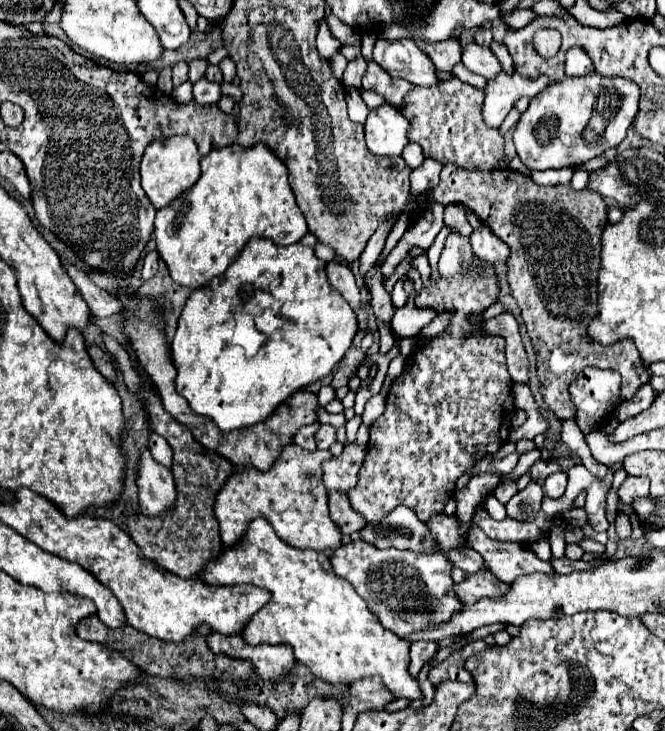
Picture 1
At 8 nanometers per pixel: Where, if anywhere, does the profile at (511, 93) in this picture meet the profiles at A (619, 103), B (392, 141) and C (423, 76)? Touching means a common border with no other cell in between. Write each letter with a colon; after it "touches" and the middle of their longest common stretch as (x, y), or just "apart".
A: touches (541, 90)
B: apart
C: apart

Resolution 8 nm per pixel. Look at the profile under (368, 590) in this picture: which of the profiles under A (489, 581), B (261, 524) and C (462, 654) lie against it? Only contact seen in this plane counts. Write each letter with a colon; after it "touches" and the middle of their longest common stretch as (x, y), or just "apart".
A: touches (456, 596)
B: touches (362, 599)
C: apart

